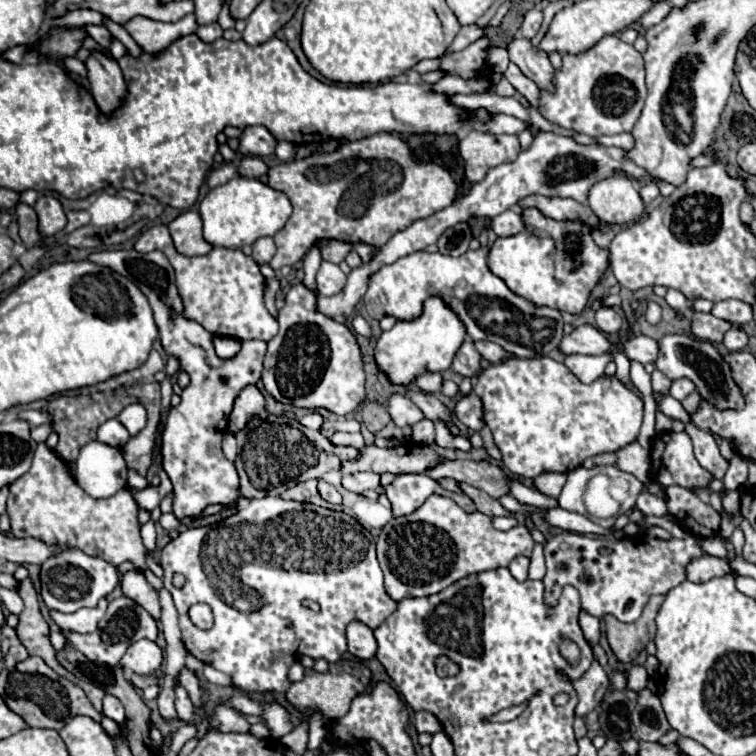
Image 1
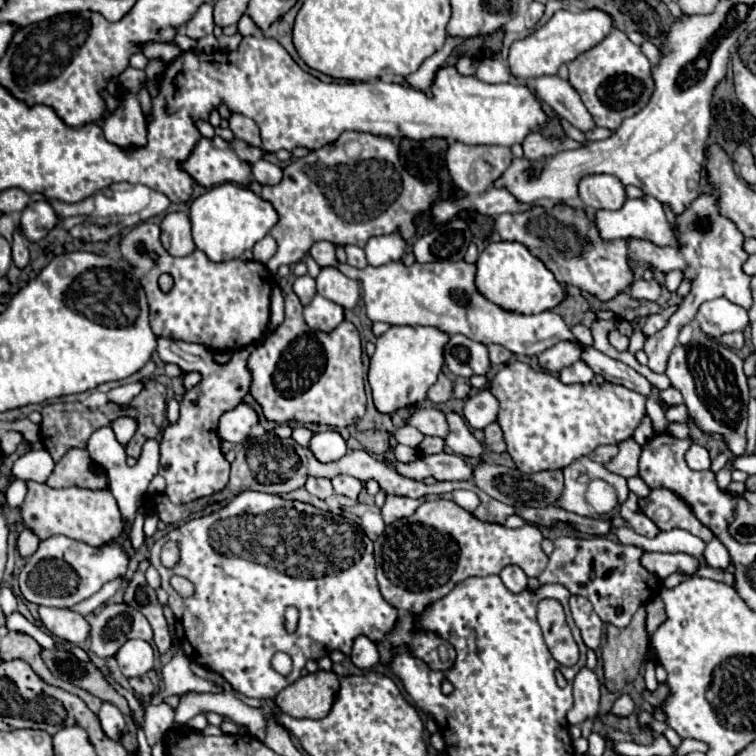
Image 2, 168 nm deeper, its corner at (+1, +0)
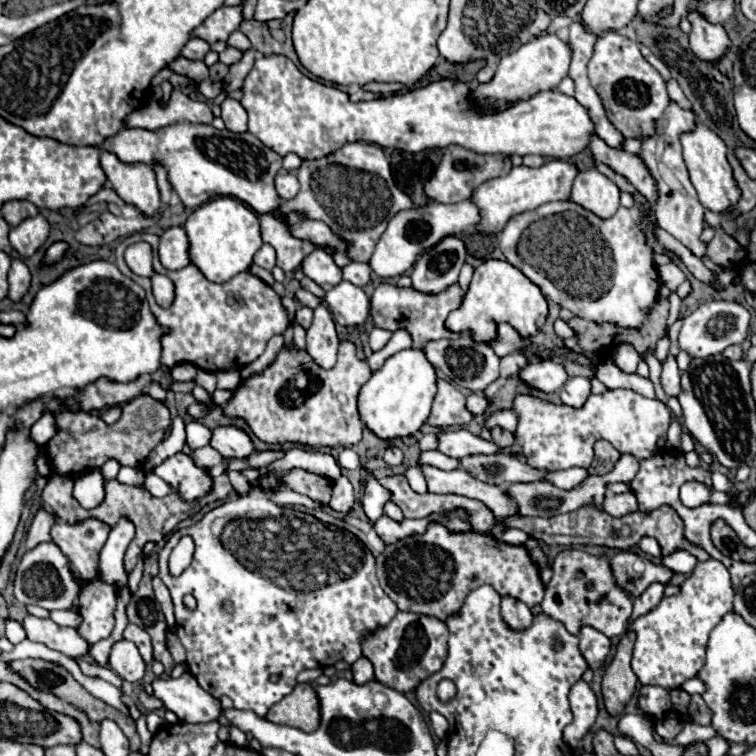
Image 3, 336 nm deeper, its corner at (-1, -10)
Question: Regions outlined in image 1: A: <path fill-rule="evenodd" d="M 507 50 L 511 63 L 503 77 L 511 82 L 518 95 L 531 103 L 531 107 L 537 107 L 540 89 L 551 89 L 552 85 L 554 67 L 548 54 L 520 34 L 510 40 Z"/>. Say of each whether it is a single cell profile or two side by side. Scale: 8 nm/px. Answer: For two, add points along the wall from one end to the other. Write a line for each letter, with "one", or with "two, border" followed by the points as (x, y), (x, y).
A: two, border (511, 63), (513, 62), (539, 89)

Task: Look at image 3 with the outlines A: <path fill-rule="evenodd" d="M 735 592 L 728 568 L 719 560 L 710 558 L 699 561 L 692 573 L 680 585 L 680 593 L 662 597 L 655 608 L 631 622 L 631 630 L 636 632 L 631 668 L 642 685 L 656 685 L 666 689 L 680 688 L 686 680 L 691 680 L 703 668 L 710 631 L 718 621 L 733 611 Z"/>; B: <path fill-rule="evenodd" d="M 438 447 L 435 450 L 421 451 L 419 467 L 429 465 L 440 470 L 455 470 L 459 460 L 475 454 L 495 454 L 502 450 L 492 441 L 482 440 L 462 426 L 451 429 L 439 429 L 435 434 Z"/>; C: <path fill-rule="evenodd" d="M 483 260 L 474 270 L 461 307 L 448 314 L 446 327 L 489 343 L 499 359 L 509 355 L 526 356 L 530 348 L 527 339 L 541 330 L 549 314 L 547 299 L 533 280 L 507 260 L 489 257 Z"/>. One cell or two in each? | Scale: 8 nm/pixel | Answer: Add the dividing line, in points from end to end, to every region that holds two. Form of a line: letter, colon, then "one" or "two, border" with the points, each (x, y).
A: one
B: two, border (437, 448), (439, 451), (458, 460)
C: two, border (527, 338), (522, 336), (509, 323), (500, 322), (496, 326), (494, 336), (489, 343)

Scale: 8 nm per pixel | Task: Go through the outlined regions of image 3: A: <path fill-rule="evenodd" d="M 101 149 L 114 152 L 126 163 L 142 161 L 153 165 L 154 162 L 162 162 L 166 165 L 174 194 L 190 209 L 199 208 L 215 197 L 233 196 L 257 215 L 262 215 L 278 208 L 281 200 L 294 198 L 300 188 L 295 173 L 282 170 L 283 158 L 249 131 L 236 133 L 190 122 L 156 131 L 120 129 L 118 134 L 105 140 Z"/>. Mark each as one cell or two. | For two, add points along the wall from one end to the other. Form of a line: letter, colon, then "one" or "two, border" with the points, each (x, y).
A: two, border (281, 169), (273, 180), (275, 191), (281, 199)

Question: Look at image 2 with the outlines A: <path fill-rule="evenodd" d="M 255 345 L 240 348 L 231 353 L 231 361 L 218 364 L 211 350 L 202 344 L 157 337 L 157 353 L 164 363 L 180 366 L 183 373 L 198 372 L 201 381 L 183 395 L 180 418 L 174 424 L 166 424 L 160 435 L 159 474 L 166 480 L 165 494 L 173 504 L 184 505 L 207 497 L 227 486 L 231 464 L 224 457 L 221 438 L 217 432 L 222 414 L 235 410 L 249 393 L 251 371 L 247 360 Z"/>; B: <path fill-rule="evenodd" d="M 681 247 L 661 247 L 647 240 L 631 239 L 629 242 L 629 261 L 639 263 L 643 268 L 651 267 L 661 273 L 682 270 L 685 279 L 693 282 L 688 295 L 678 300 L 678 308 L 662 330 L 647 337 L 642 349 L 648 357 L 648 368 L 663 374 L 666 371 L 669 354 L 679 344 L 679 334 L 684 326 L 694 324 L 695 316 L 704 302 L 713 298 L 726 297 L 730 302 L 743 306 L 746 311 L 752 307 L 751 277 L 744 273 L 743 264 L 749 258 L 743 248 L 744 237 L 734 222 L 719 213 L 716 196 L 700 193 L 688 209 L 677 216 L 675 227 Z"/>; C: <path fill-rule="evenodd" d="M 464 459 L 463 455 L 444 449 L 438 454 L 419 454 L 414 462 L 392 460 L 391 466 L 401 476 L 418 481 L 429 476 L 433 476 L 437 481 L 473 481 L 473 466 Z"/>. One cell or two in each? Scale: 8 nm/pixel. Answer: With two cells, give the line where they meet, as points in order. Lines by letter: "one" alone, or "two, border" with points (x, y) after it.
A: one
B: one
C: one

